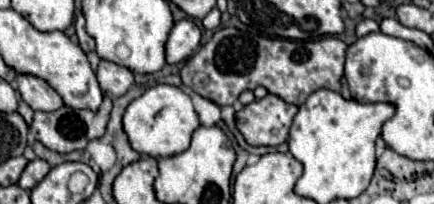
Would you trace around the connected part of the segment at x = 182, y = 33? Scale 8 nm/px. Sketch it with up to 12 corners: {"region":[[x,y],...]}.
{"region":[[184,18],[168,34],[168,64],[190,58],[200,46],[200,28]]}

